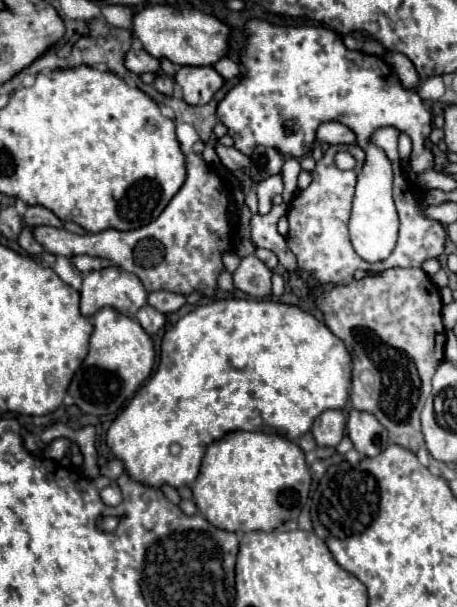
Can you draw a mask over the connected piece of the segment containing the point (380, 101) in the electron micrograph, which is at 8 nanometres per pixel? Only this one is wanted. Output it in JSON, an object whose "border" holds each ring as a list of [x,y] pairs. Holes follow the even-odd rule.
{"border":[[[249,19],[243,27],[243,33],[247,35],[245,49],[239,55],[241,65],[245,67],[243,79],[227,91],[227,95],[217,105],[217,119],[229,129],[229,135],[235,141],[235,149],[239,149],[245,155],[251,155],[257,145],[273,147],[281,155],[291,157],[303,157],[309,153],[315,131],[325,121],[339,121],[347,125],[355,137],[357,145],[363,151],[369,151],[371,147],[371,133],[379,127],[395,127],[403,133],[407,133],[413,141],[413,153],[411,153],[411,169],[415,173],[423,173],[433,167],[433,155],[425,147],[427,137],[431,133],[431,113],[425,107],[423,99],[415,89],[405,89],[385,59],[377,55],[367,55],[363,51],[349,51],[339,33],[335,33],[329,27],[279,27],[271,25],[263,19]],[[293,119],[299,123],[299,131],[289,135],[285,131],[285,121]]]}

